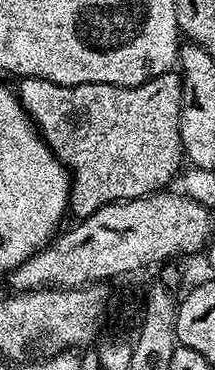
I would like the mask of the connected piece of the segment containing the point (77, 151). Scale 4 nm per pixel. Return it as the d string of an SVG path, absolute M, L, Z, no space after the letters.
M175 71L164 72L161 76L156 76L154 79L148 80L144 84L134 86L133 88L119 88L113 84L75 84L74 86L66 86L65 84L55 84L49 80L43 80L42 78L30 78L29 76L23 77L23 79L19 81L19 84L20 88L18 87L18 95L20 98L20 104L24 108L24 111L28 113L32 123L35 124L37 128L39 128L40 135L43 136L44 140L48 144L48 147L52 149L52 152L55 153L56 158L62 161L65 168L67 168L70 173L72 189L68 192L68 207L70 209L71 215L74 214L76 215L76 218L83 218L89 216L90 214L94 214L98 209L100 209L102 206L106 206L107 204L116 204L119 200L137 200L143 196L149 196L152 192L165 191L165 189L171 185L168 183L170 183L171 180L175 178L176 171L179 170L180 164L182 165L182 157L184 155L184 151L180 145L180 107L182 106L182 79Z

